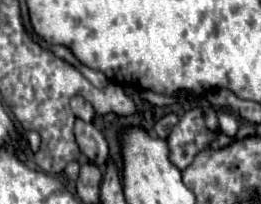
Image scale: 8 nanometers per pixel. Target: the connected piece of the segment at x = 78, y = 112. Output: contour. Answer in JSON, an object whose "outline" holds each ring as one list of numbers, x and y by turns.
{"outline":[[73,97,71,99,71,111,73,111,75,117,79,117,79,119,83,119,87,123,91,123,95,119,93,105,87,99,83,99,83,97]]}

